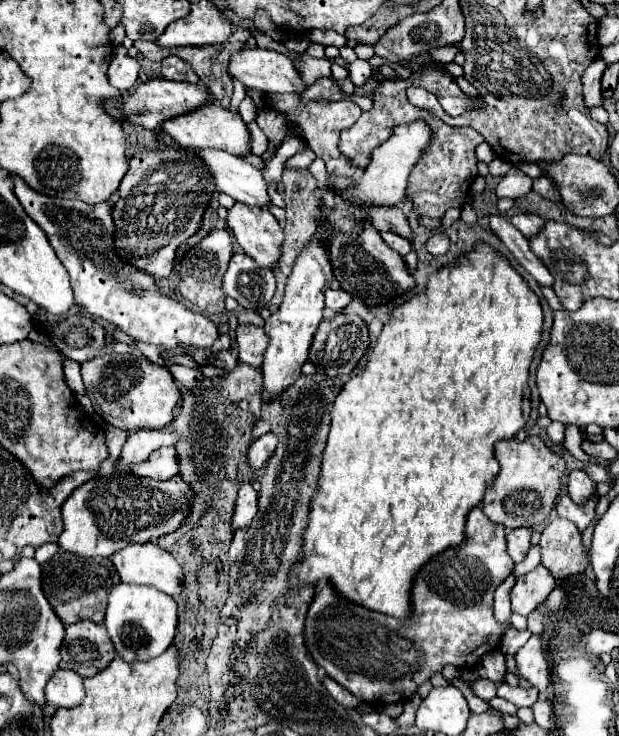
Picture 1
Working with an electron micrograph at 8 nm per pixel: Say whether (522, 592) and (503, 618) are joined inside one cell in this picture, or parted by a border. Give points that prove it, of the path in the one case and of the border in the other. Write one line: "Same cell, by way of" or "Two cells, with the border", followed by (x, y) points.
Two cells, with the border (513, 613), (511, 609), (511, 600), (509, 595), (511, 589), (514, 587), (517, 578)

